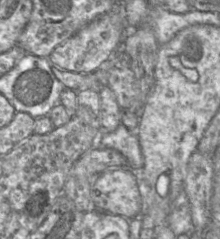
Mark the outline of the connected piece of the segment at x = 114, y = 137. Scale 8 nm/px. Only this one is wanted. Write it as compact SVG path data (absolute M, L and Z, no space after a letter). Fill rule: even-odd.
M122 124L112 132L102 132L100 129L100 135L95 145L119 151L131 169L141 171L144 166L144 158L137 134L128 131Z

